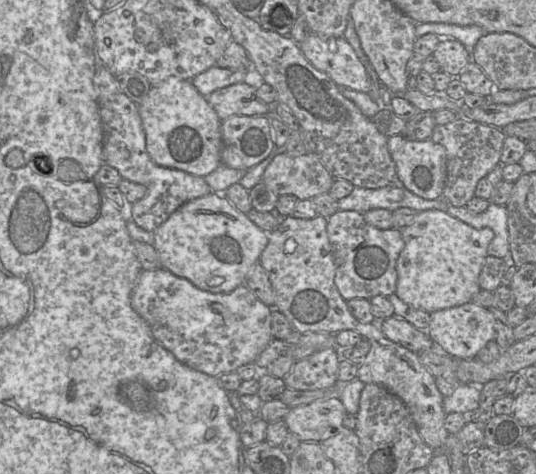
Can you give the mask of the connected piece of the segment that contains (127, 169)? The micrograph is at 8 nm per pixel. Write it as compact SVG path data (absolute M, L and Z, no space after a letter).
M98 64L93 82L102 125L102 162L115 168L123 179L147 188L147 194L129 207L129 219L142 229L154 232L183 204L212 192L202 176L159 166L152 161L146 150L145 132L138 106L123 93L116 76L102 64Z

